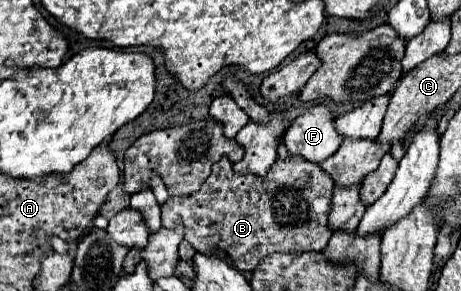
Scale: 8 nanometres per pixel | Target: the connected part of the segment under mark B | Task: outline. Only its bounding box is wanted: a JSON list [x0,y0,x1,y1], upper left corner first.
[162,156,332,272]

